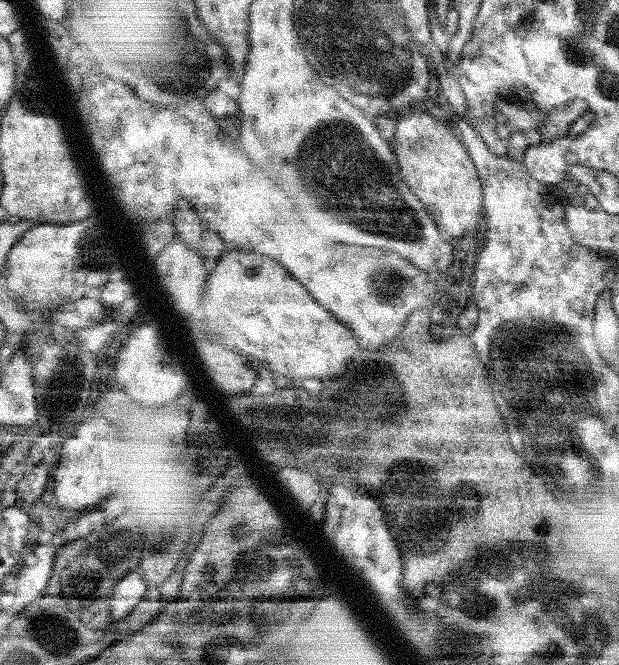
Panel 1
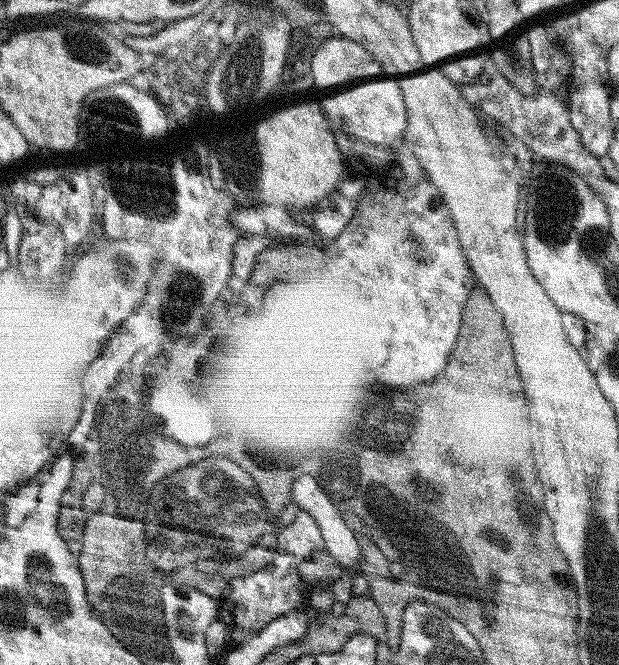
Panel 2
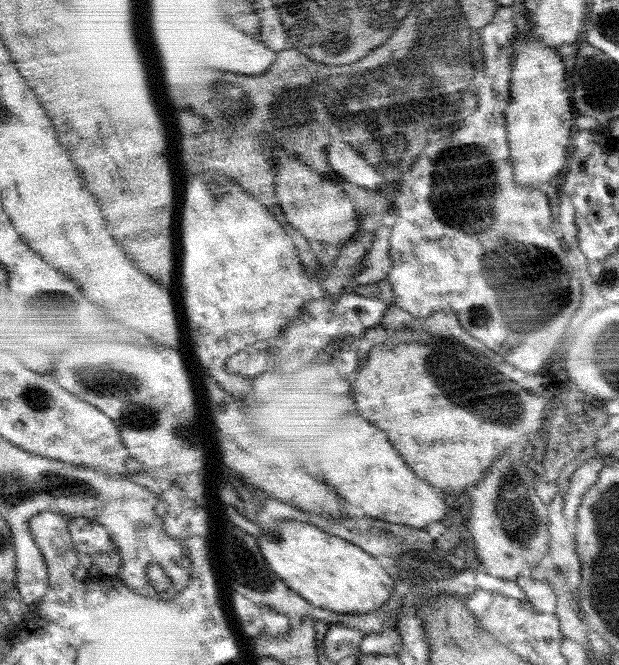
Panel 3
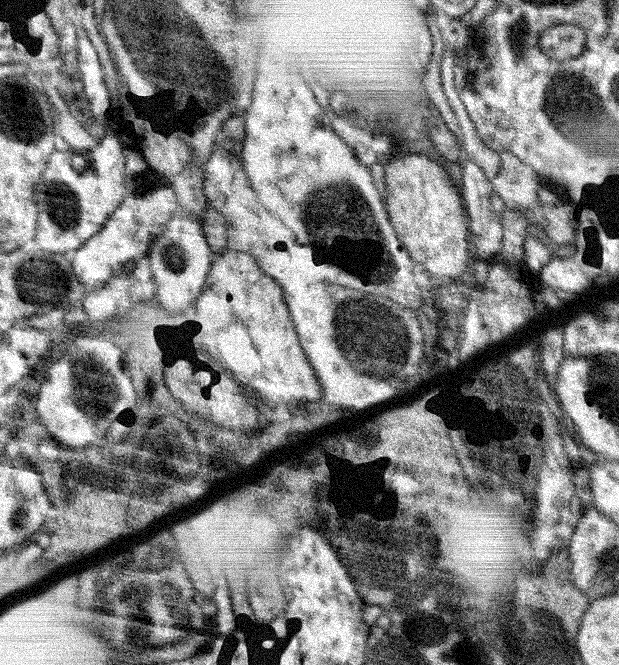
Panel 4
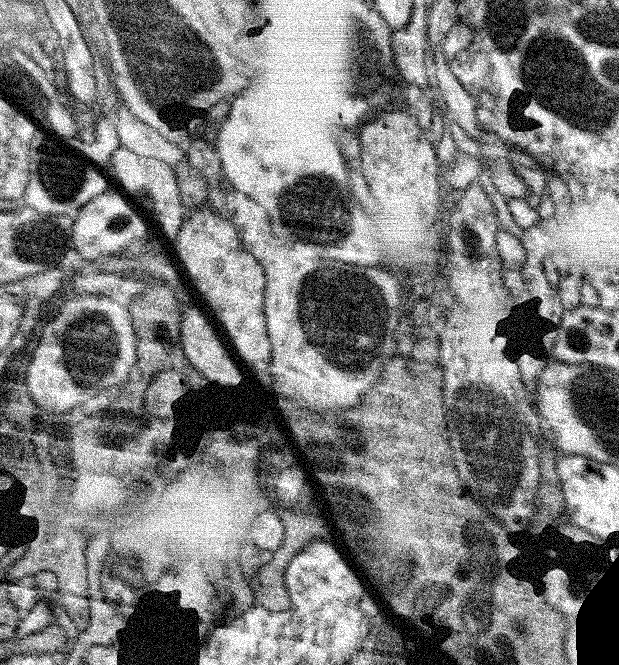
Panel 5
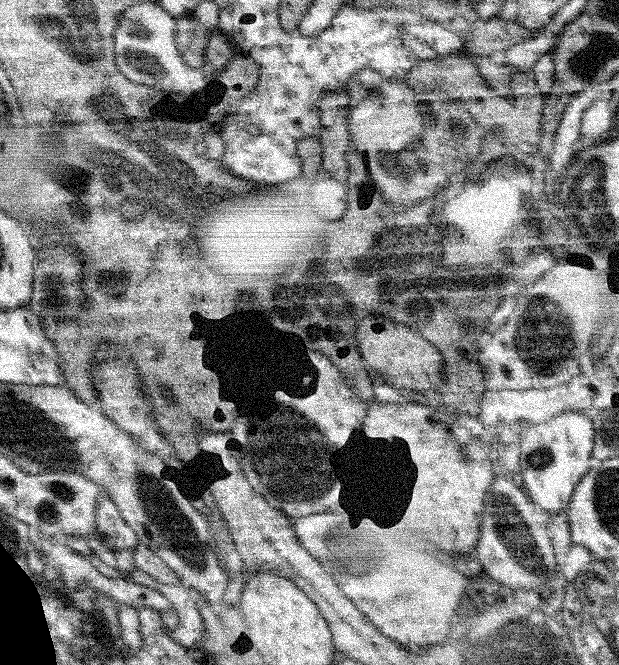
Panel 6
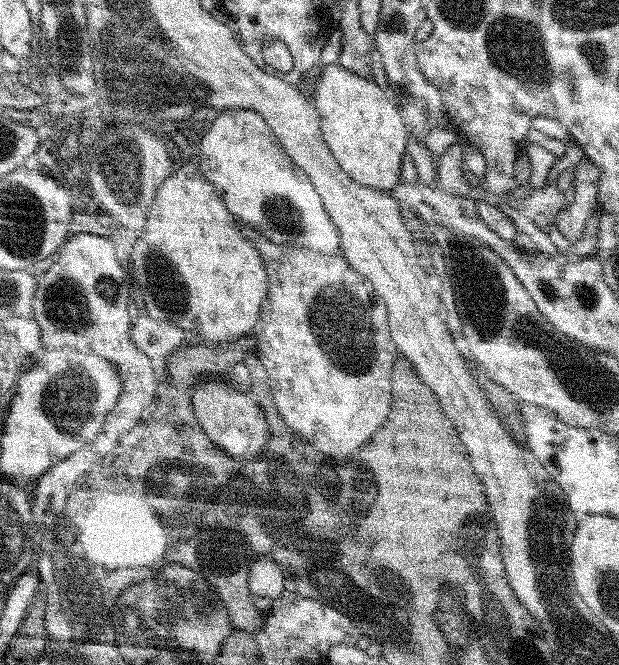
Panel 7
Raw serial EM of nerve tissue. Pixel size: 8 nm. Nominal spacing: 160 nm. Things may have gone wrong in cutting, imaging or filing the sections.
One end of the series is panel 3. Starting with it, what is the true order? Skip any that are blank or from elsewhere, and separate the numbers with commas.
3, 2, 7, 6, 5, 4, 1

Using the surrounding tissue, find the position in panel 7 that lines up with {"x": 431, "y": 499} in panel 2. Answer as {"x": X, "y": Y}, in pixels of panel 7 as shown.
{"x": 385, "y": 583}

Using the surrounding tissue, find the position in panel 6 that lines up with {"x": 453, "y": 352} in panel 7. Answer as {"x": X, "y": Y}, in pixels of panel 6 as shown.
{"x": 175, "y": 438}

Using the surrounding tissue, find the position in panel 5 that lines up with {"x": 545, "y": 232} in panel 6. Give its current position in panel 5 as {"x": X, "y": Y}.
{"x": 56, "y": 453}

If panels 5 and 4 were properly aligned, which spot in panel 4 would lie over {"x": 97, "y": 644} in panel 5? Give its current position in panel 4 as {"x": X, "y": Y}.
{"x": 91, "y": 656}

